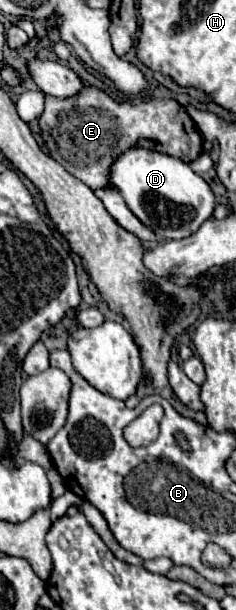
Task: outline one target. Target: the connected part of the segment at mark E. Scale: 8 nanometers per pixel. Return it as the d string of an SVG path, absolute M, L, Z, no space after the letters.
M84 87L82 93L78 93L78 97L70 97L70 101L46 97L40 127L50 155L58 163L68 163L74 177L84 179L86 185L96 189L108 185L106 173L110 173L114 157L130 147L156 147L156 151L178 157L186 163L194 161L202 151L202 135L194 121L176 99L168 97L152 97L142 103L118 103L98 89Z

